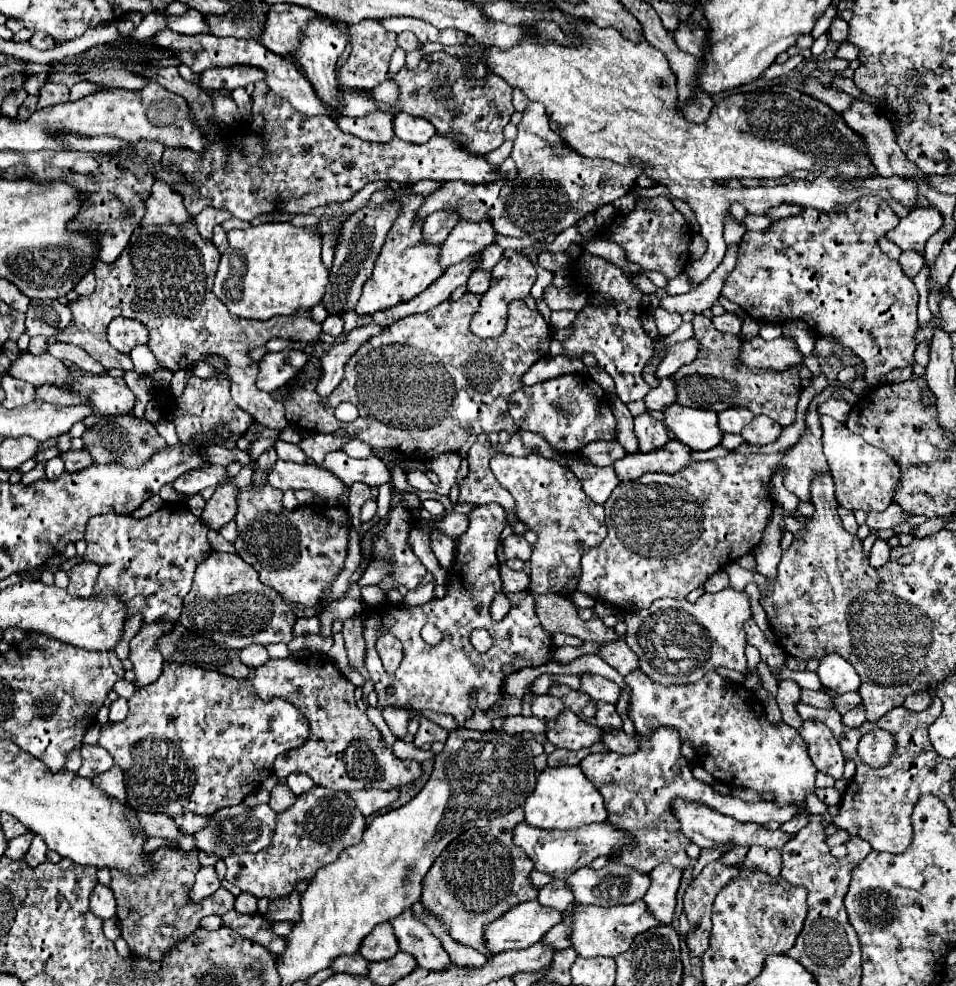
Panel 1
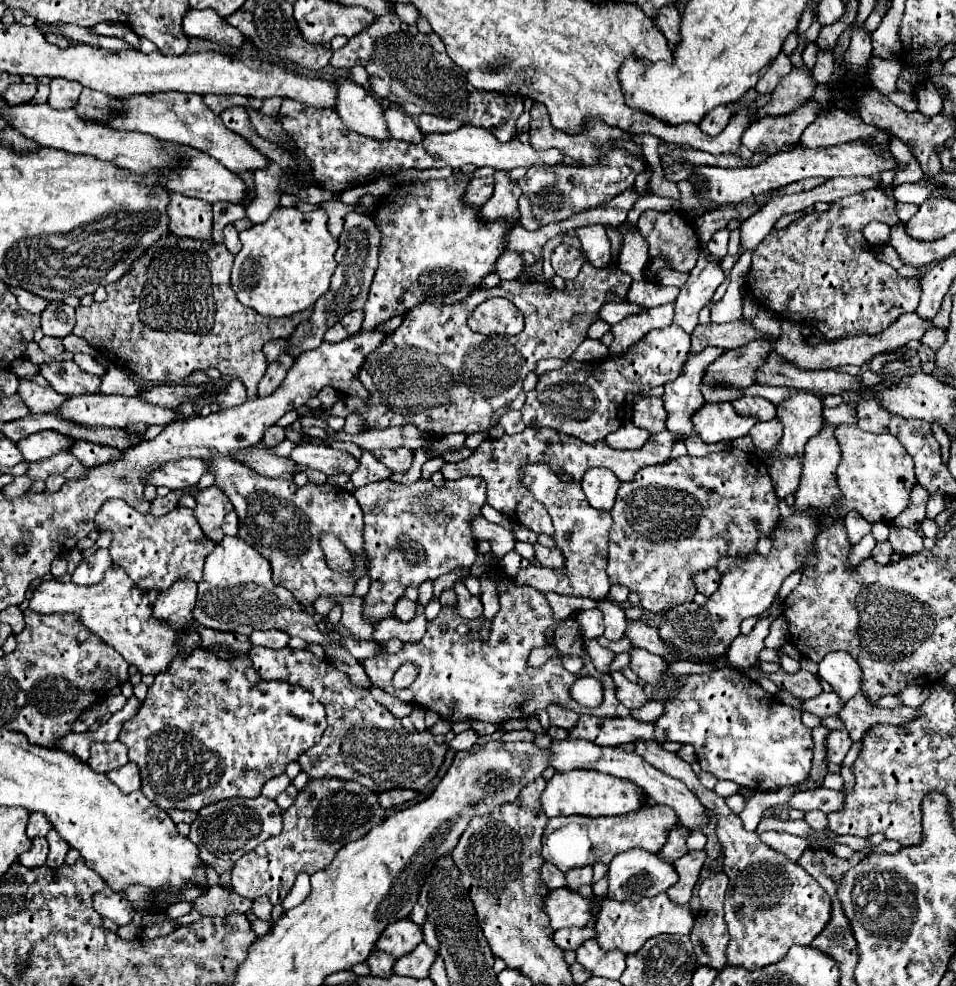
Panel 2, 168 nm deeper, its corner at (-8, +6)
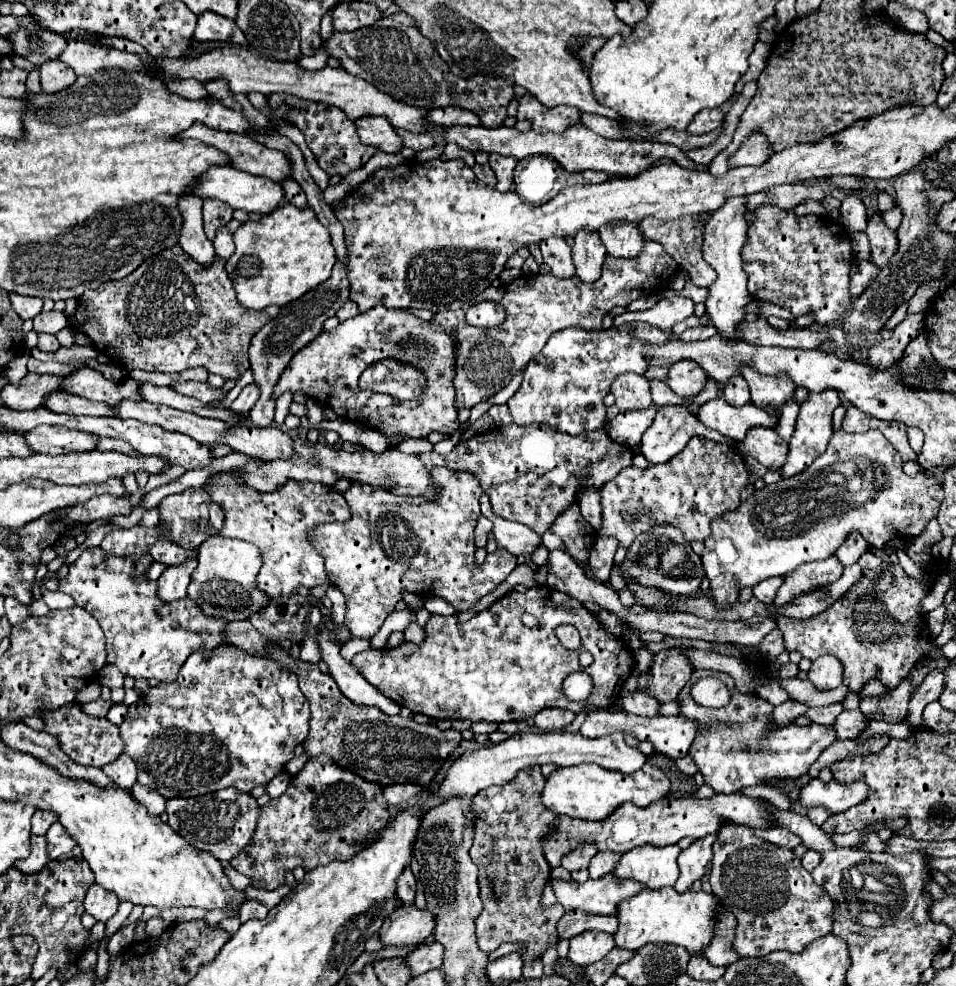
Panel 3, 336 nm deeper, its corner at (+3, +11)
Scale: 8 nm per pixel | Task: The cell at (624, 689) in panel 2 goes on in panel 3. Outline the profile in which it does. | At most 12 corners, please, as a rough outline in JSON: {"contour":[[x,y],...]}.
{"contour":[[645,692],[623,694],[623,710],[653,718],[659,702]]}

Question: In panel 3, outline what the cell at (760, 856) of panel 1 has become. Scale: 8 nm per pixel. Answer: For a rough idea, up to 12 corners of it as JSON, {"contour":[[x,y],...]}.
{"contour":[[785,828],[755,830],[755,834],[781,848],[795,848],[801,838]]}

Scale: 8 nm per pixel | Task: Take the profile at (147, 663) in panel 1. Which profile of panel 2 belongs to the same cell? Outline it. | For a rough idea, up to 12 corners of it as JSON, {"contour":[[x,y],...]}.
{"contour":[[194,581],[160,593],[154,617],[182,633],[192,623]]}

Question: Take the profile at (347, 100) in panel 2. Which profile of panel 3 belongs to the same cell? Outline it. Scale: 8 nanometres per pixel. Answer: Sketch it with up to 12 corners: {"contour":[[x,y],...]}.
{"contour":[[383,116],[357,120],[363,144],[397,154],[403,140]]}

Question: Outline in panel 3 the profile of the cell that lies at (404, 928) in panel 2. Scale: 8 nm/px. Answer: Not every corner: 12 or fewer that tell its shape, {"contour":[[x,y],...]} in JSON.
{"contour":[[401,906],[381,926],[383,946],[419,944],[437,926],[433,912]]}

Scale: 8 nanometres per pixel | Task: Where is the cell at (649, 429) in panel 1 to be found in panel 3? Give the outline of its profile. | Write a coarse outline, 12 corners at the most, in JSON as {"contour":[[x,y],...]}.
{"contour":[[635,372],[617,376],[611,394],[621,412],[651,404],[649,380]]}

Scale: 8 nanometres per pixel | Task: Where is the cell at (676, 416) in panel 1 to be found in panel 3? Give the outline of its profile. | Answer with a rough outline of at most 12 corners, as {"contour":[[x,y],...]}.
{"contour":[[723,398],[699,408],[705,426],[741,442],[749,428],[777,428],[781,414]]}

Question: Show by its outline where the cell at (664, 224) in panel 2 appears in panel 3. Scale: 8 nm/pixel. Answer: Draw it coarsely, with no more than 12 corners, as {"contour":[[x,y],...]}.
{"contour":[[699,216],[645,218],[639,230],[707,288],[717,274],[701,256]]}

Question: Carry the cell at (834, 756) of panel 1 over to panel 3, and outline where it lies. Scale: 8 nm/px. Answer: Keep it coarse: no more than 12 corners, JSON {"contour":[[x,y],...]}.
{"contour":[[859,708],[845,710],[835,722],[839,740],[857,738],[871,718]]}

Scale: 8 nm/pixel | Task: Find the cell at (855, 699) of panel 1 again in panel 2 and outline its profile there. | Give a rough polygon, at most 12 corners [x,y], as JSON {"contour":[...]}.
{"contour":[[834,691],[804,701],[818,717],[838,715],[844,701]]}

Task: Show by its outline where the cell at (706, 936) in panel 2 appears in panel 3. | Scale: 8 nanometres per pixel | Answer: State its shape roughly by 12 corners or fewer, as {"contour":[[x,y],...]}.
{"contour":[[723,908],[713,942],[701,952],[713,966],[729,966],[733,952],[735,916]]}

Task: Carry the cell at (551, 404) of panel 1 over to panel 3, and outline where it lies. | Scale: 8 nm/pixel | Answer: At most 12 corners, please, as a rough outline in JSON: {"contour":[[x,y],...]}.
{"contour":[[649,324],[557,330],[507,400],[519,426],[603,428],[615,376],[667,342]]}

